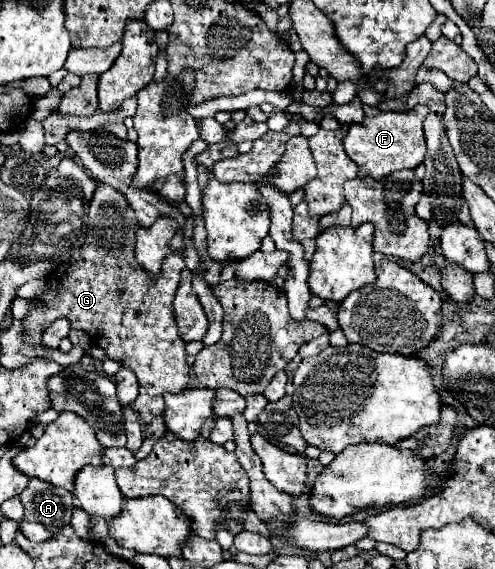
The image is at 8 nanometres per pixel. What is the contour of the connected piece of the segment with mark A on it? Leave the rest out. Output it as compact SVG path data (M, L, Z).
M29 480L29 486L21 492L21 502L25 506L25 516L19 522L19 528L23 534L33 542L47 542L59 528L67 526L71 522L71 510L73 510L73 494L65 488L55 488L53 484L43 484L43 480Z

